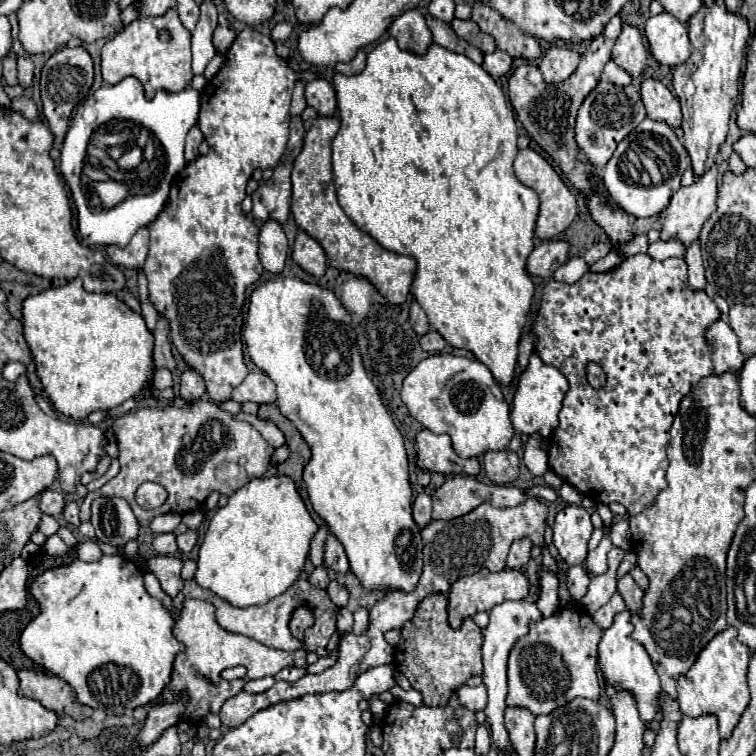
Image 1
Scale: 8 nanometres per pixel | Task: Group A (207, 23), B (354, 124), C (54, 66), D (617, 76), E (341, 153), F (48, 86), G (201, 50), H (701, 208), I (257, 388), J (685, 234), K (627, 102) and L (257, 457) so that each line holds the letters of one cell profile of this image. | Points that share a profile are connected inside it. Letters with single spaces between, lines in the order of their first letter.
A G
B E
C F
D
H J
I
K
L

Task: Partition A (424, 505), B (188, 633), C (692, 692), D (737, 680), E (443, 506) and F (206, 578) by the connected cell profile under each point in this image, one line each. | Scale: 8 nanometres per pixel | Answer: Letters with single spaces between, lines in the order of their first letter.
A
B
C D
E
F

